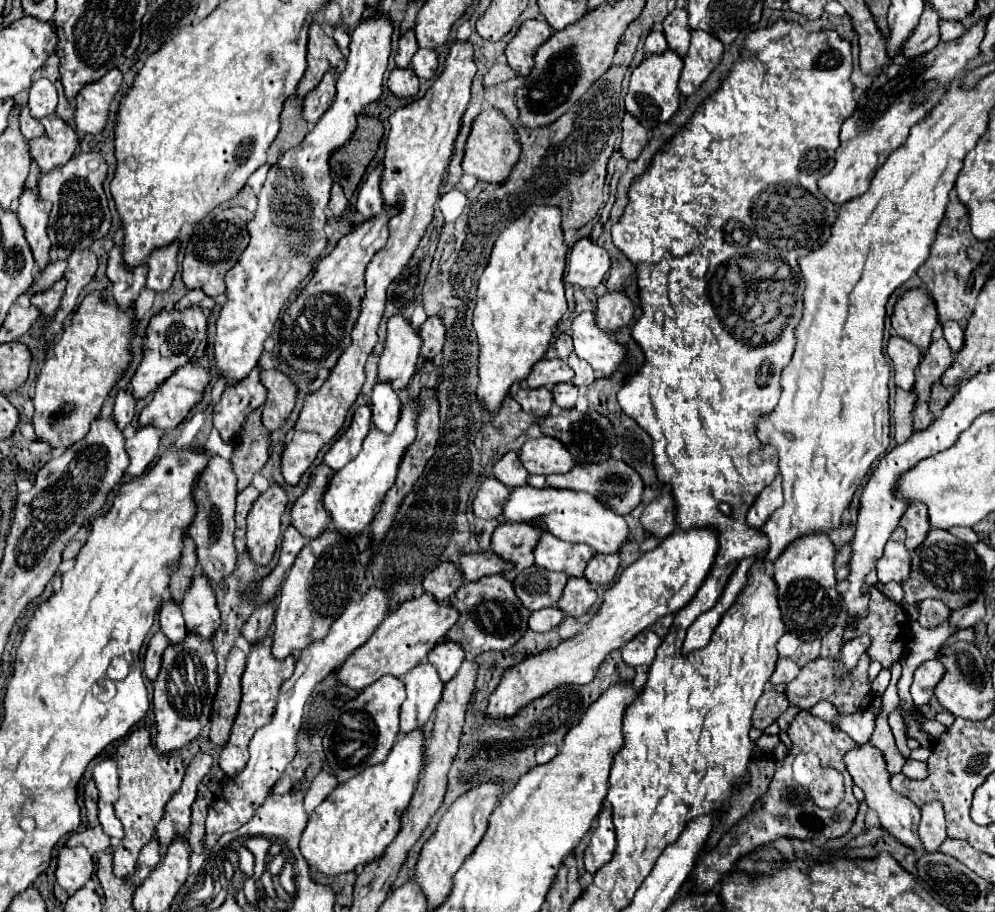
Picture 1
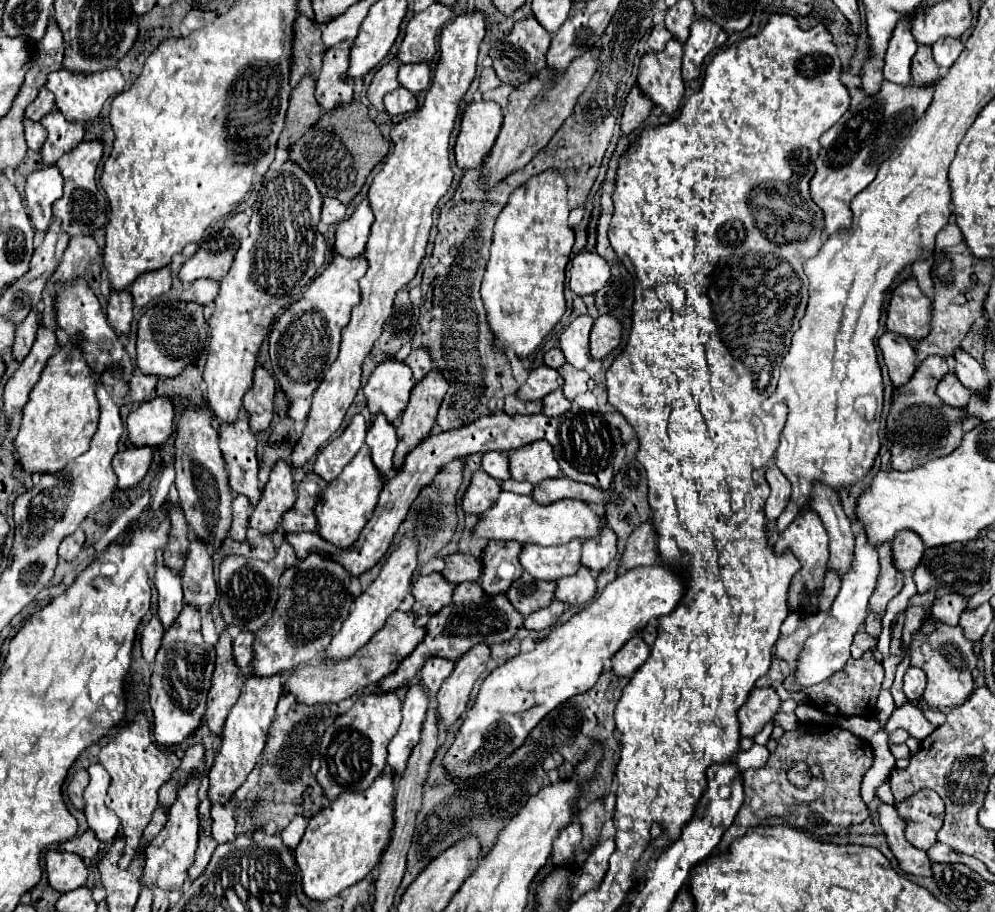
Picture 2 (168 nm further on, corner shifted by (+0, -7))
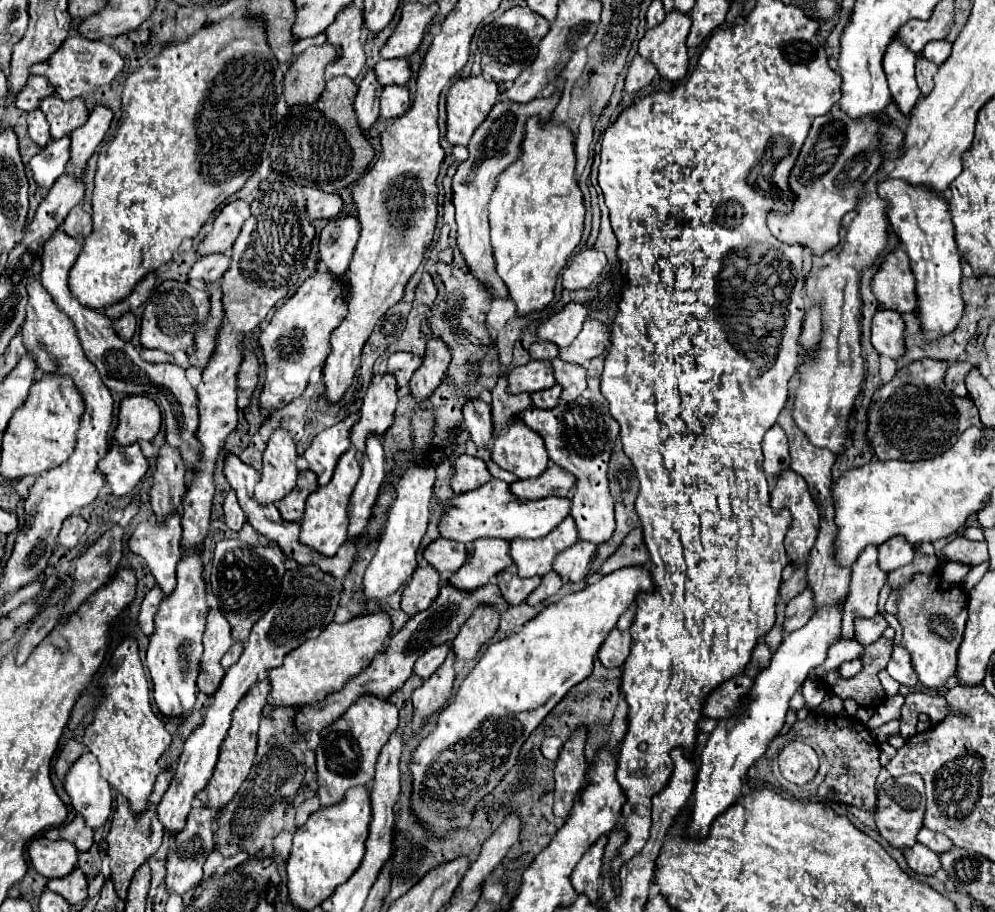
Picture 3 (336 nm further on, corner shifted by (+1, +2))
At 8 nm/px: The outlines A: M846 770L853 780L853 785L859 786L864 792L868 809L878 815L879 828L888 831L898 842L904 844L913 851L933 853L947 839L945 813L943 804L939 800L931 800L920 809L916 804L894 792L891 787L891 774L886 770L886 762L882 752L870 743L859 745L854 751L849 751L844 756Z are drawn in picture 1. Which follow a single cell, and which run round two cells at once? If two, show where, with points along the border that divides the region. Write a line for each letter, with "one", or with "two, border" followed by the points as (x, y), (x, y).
A: two, border (921, 809), (916, 834), (925, 852)

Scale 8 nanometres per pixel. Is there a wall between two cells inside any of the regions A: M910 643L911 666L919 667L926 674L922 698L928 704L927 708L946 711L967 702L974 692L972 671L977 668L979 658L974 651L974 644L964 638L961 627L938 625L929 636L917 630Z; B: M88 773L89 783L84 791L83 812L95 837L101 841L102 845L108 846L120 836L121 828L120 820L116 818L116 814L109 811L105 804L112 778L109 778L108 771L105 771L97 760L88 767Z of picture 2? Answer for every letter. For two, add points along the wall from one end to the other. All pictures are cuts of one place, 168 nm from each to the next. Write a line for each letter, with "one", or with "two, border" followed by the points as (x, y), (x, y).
A: one
B: one

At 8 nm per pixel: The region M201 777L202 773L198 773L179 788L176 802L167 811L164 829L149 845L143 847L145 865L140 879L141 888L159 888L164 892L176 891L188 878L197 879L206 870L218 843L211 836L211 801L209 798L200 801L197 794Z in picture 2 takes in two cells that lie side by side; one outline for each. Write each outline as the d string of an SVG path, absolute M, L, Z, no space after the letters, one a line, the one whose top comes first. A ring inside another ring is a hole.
M202 773L192 776L191 779L179 788L176 802L167 811L167 823L164 829L154 837L149 845L143 847L145 856L143 875L141 875L141 888L159 888L164 892L180 889L189 878L188 868L193 865L195 852L199 840L199 797L198 787L200 786Z
M209 798L202 799L198 807L199 811L199 840L195 852L193 865L188 868L189 879L199 878L206 870L208 862L216 850L217 841L211 836L211 801Z

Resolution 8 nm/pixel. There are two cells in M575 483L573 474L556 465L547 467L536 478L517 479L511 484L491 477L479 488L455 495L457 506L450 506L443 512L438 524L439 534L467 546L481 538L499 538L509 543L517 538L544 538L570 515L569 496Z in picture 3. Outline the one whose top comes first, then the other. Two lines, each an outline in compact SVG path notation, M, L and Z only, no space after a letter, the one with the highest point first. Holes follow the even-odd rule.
M552 465L536 478L517 479L508 485L513 495L522 500L535 500L549 496L569 497L575 483L576 478L573 474Z
M491 477L479 488L455 495L457 506L450 506L439 520L438 530L442 538L462 542L467 546L481 538L499 538L511 543L517 538L544 538L554 530L566 516L570 515L569 497L549 496L535 500L522 500L510 492L510 486Z

